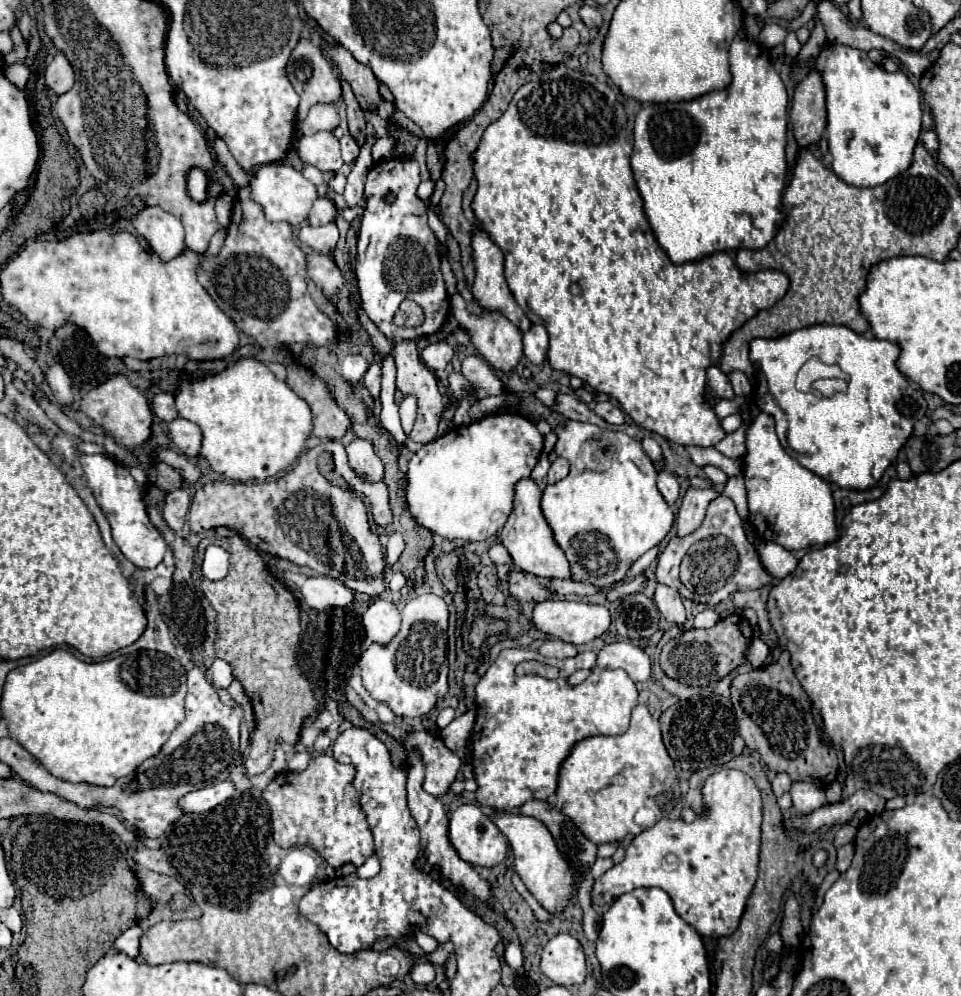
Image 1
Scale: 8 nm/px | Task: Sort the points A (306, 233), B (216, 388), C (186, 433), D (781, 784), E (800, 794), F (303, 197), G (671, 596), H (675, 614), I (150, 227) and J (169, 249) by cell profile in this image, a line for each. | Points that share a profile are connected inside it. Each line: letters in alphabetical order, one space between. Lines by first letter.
A
B
C
D
E
F
G H
I J

